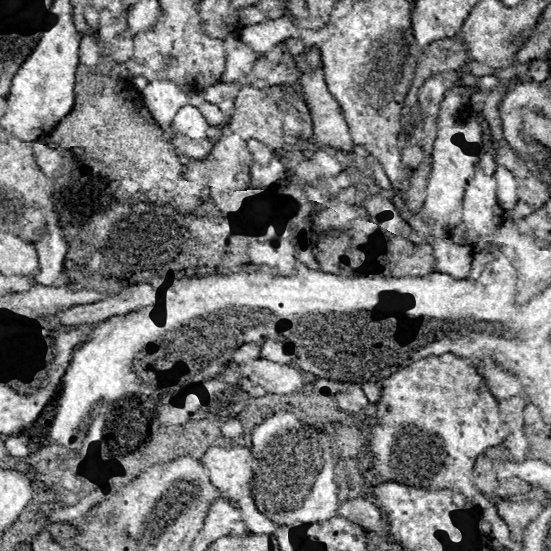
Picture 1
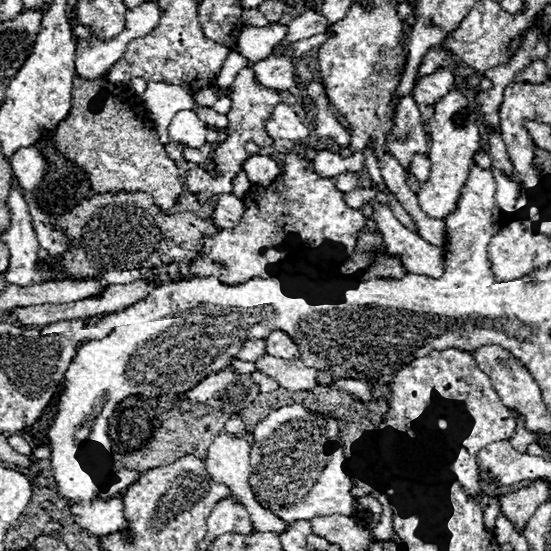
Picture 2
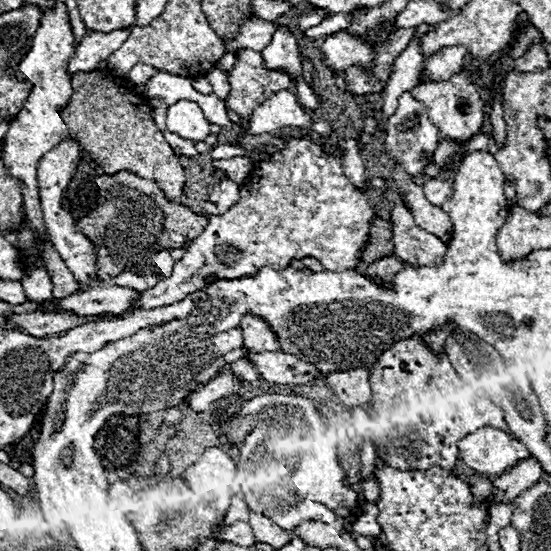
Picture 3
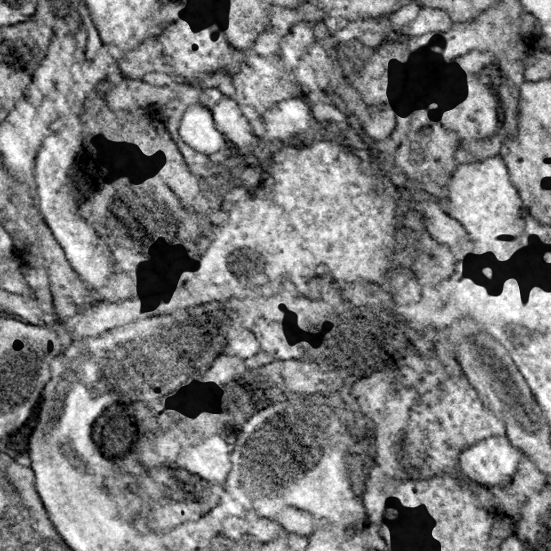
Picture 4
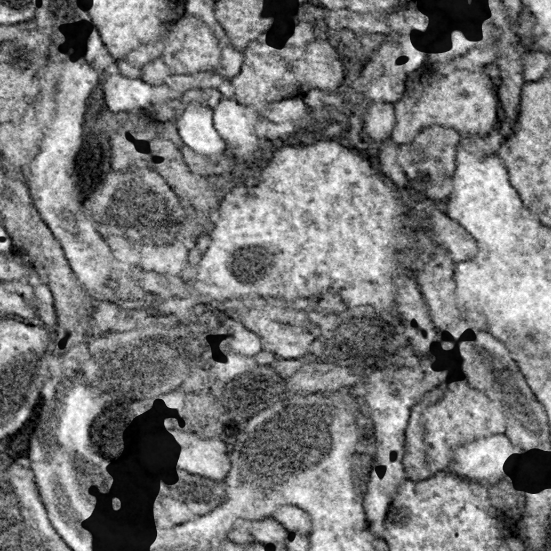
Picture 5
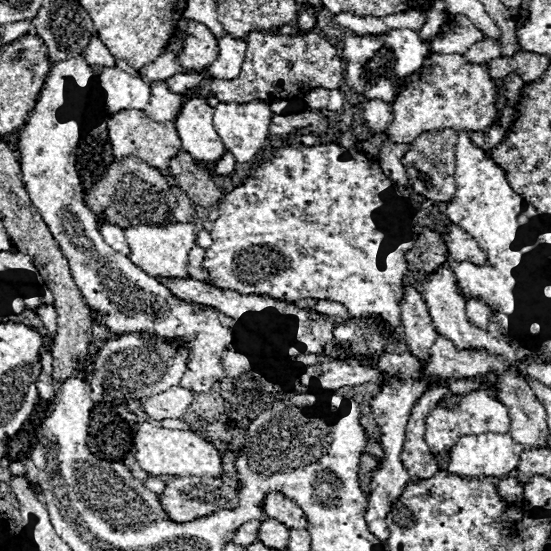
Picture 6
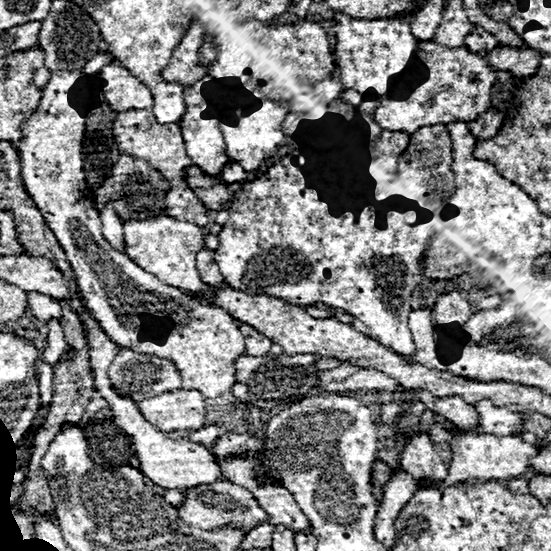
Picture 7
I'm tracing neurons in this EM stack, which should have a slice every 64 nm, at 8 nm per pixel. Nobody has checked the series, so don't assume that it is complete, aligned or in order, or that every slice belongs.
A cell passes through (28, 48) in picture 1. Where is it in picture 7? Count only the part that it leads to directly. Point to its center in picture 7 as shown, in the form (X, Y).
(1, 95)

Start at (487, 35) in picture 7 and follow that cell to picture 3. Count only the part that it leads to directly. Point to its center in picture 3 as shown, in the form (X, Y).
(440, 68)

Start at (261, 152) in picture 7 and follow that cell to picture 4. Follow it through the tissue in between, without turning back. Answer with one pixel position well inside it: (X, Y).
(230, 122)

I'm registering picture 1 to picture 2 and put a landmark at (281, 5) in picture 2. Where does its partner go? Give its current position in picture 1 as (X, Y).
(284, 1)

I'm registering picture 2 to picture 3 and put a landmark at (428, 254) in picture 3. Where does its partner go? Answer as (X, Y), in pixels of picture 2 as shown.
(426, 265)

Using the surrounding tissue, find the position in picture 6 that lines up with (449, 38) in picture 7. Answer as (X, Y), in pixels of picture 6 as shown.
(454, 44)

